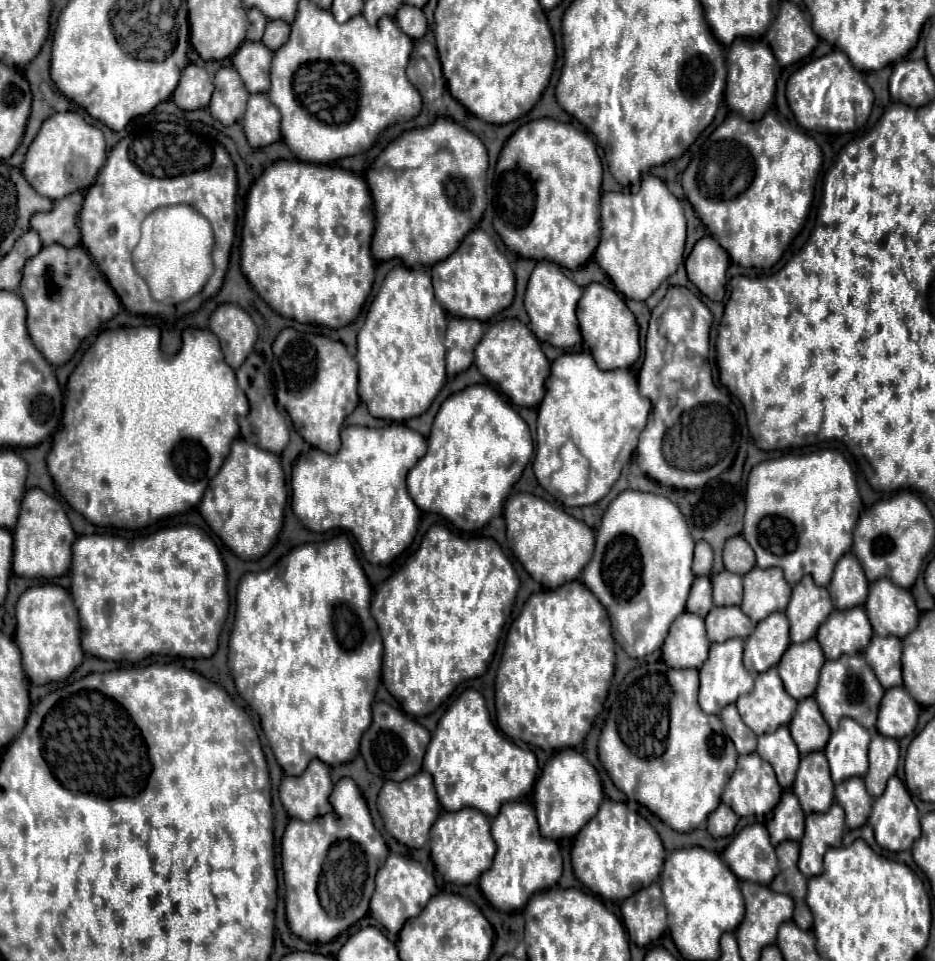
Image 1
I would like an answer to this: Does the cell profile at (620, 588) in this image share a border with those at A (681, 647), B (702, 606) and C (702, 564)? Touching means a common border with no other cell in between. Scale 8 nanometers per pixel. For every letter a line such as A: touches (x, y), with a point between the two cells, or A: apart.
A: touches (669, 628)
B: touches (689, 592)
C: touches (692, 560)

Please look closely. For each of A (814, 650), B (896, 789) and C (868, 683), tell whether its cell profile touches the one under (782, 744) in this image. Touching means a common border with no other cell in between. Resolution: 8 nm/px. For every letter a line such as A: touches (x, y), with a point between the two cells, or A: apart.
A: apart
B: apart
C: apart

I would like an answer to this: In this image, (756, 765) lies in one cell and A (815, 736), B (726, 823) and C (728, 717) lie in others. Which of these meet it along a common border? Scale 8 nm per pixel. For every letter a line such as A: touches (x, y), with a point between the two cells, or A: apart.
A: apart
B: touches (729, 807)
C: touches (746, 753)

